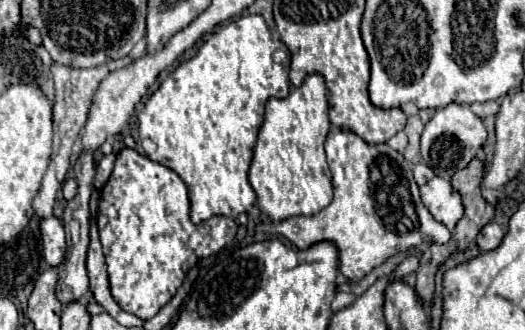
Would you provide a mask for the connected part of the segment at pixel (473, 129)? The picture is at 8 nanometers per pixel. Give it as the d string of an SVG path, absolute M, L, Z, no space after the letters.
M448 104L444 108L438 108L424 126L424 132L420 138L422 160L426 166L434 170L436 176L450 180L450 176L456 170L468 166L468 162L478 154L484 142L486 142L486 128L482 120L464 104Z

